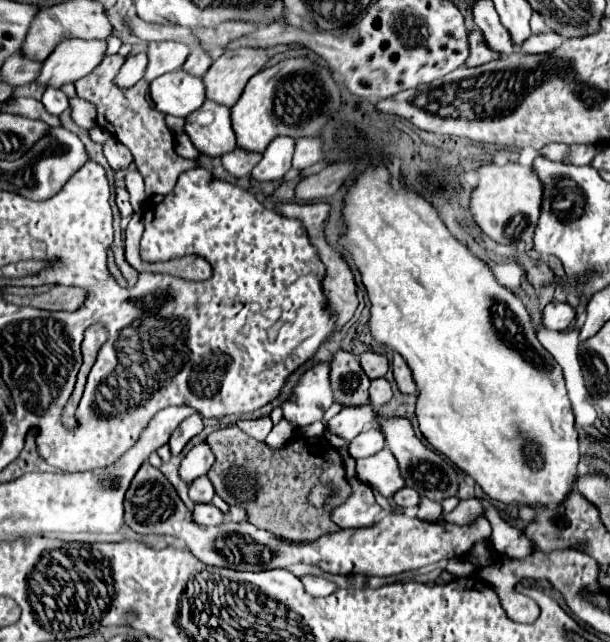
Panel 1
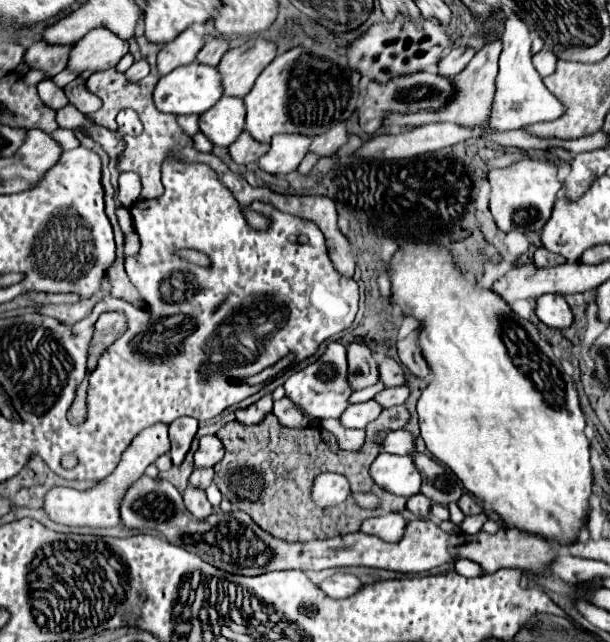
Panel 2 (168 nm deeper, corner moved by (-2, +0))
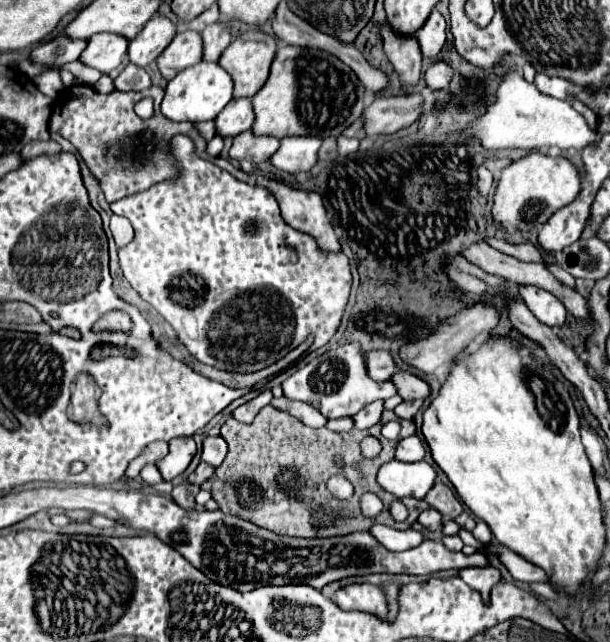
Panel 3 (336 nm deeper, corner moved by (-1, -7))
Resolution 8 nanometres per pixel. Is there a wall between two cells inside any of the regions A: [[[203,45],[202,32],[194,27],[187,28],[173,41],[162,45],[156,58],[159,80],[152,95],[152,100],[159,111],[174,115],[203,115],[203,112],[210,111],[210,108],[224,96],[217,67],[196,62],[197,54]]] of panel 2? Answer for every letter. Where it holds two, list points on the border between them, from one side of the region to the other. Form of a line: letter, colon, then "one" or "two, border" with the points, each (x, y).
A: two, border (195, 61), (185, 65), (178, 65), (166, 74), (159, 76)

